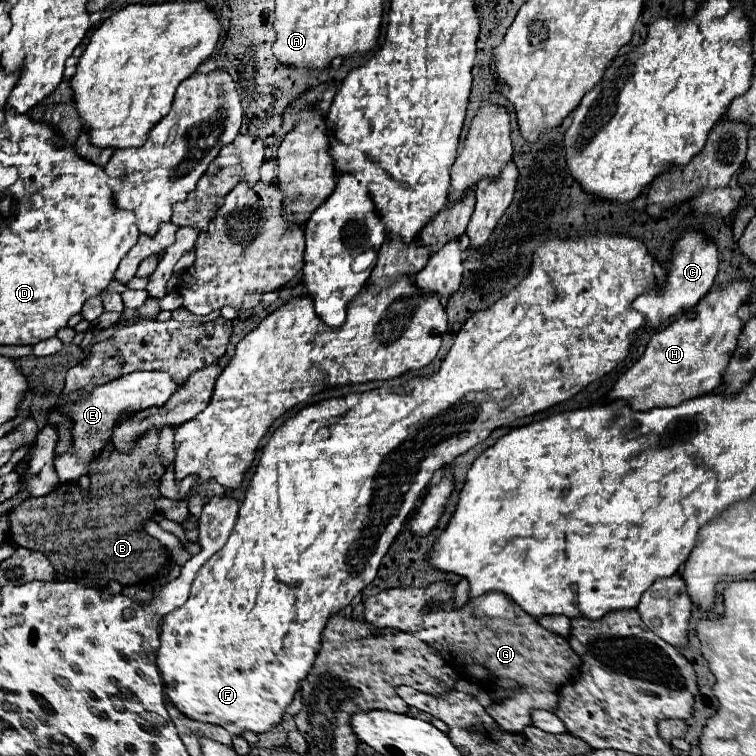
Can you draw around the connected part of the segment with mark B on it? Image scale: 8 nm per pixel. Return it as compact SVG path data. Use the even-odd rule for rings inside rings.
M152 430L140 438L130 454L104 450L100 462L110 466L96 464L98 472L90 474L90 492L82 492L78 484L60 484L60 488L38 498L38 502L24 500L10 514L12 540L48 556L58 580L76 580L84 586L100 588L110 580L132 586L154 576L170 560L166 548L142 528L142 522L152 518L156 510L154 502L158 498L160 476L164 474L156 456L158 434L158 430Z

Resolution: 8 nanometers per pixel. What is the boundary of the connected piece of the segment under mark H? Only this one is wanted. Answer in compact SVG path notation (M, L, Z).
M746 280L730 282L724 290L712 290L694 312L682 314L670 326L656 332L642 358L616 380L606 400L622 400L632 410L646 412L658 406L678 406L686 400L718 390L722 384L722 372L736 350L744 326L736 312L746 302L750 290L752 286Z

